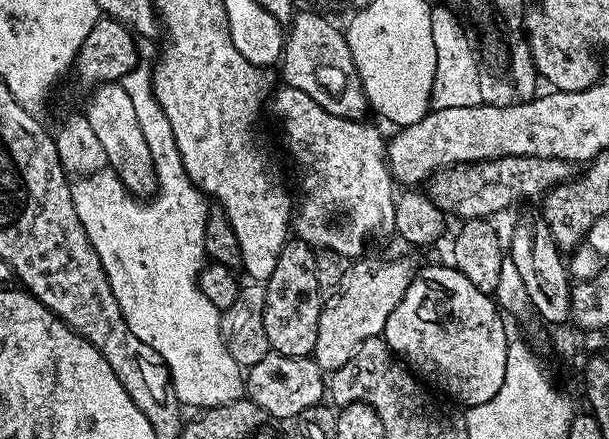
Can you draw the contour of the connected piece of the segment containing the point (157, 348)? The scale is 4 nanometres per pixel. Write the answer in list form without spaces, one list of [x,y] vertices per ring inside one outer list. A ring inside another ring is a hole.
[[[144,64],[137,65],[135,70],[131,70],[122,79],[122,85],[134,104],[134,113],[138,116],[142,136],[146,136],[146,144],[150,146],[158,179],[158,193],[151,200],[141,200],[127,190],[115,170],[105,168],[96,174],[77,177],[71,183],[74,208],[78,212],[78,220],[82,220],[82,228],[94,252],[98,252],[98,260],[102,260],[102,268],[114,292],[114,300],[118,300],[118,308],[130,332],[134,332],[138,340],[150,344],[150,348],[154,348],[154,352],[162,356],[162,360],[168,365],[172,387],[180,401],[201,408],[228,405],[245,397],[246,378],[242,367],[236,363],[234,356],[230,356],[222,340],[222,312],[214,308],[214,304],[210,304],[210,300],[206,300],[206,296],[200,291],[198,279],[200,269],[206,265],[204,237],[210,202],[192,183],[182,164],[170,120],[166,120],[158,100],[152,95],[152,70],[144,67]]]

